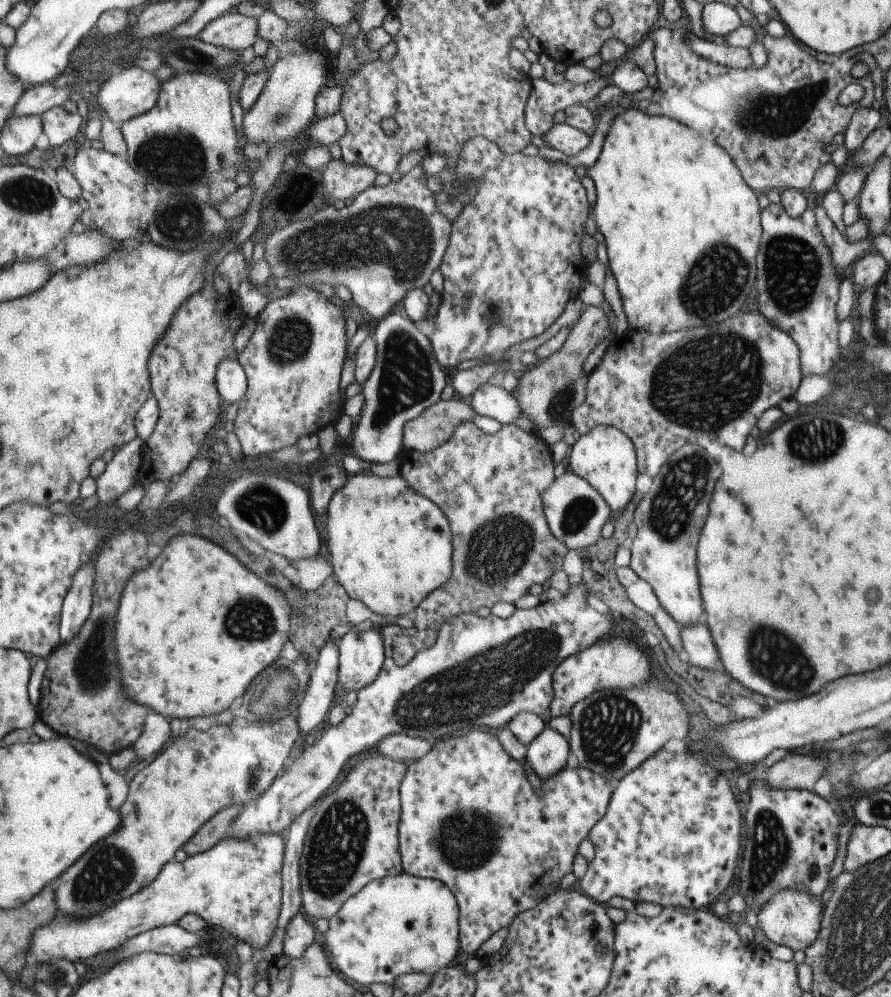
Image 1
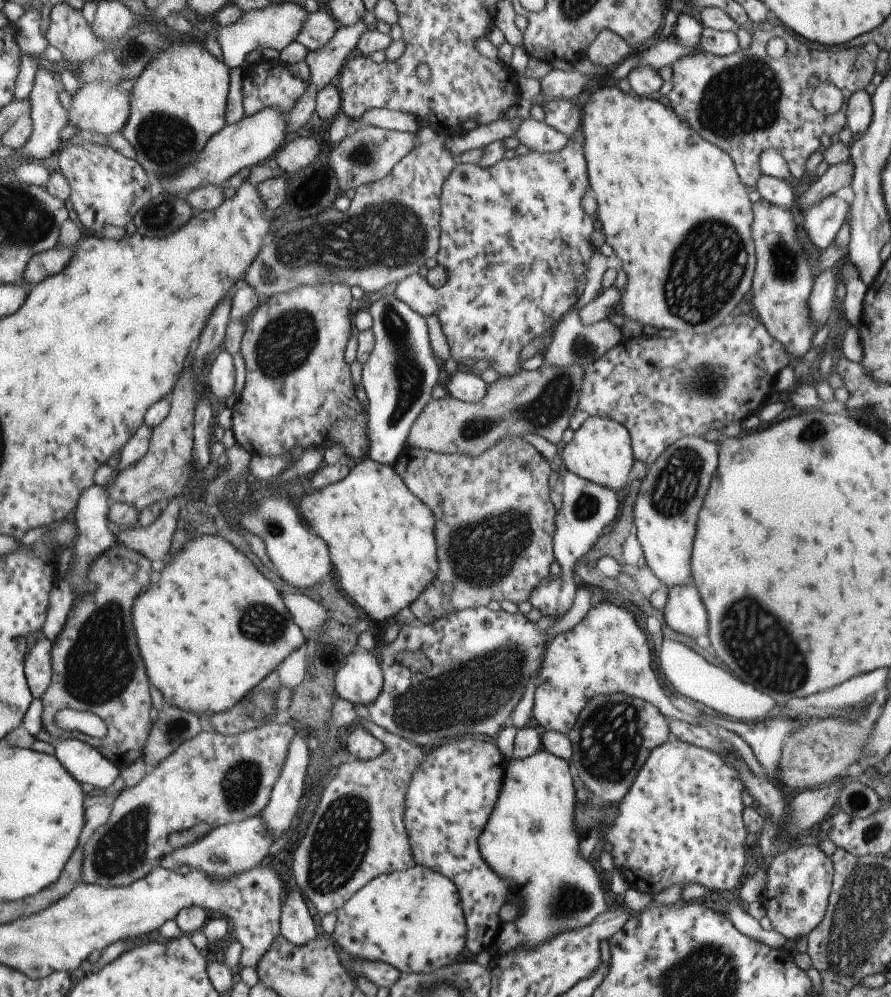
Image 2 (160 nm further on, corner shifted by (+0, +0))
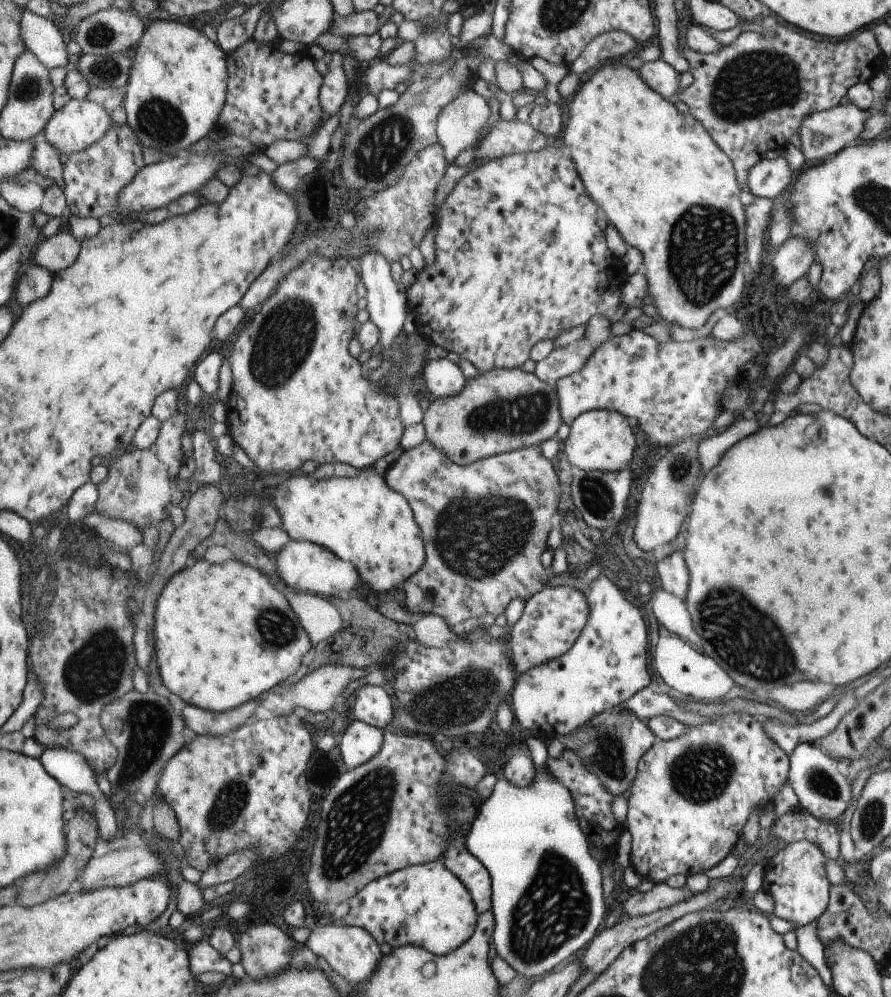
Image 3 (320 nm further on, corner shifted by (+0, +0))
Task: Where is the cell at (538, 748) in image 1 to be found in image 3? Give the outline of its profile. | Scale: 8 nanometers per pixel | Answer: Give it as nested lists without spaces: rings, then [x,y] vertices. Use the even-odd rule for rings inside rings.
[[[529,737],[525,750],[529,752],[533,764],[533,782],[517,788],[505,778],[497,779],[490,795],[479,805],[465,837],[465,848],[489,874],[490,912],[495,922],[490,941],[495,956],[515,970],[517,975],[539,980],[586,948],[598,932],[607,907],[602,896],[601,871],[591,857],[591,849],[577,822],[567,786],[563,786],[563,782],[547,770],[547,750],[540,737]]]

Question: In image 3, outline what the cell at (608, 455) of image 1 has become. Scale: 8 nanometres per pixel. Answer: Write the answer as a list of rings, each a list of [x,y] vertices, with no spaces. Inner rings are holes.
[[[607,409],[593,410],[575,418],[569,425],[569,436],[565,438],[561,451],[570,467],[599,472],[617,472],[627,468],[635,446],[627,419],[615,410]]]

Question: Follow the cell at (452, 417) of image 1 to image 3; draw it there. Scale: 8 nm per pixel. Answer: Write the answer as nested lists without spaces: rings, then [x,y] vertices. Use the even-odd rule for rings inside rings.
[[[507,369],[482,371],[466,378],[465,388],[459,394],[439,398],[429,405],[423,415],[422,424],[425,427],[425,439],[454,464],[469,465],[477,460],[498,453],[538,446],[541,442],[553,438],[561,425],[559,404],[555,393],[554,382],[541,382],[535,374],[522,370]]]

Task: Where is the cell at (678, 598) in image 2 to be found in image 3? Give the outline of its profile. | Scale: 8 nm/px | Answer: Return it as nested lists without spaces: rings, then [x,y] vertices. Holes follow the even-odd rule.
[[[673,550],[669,556],[659,556],[656,560],[655,572],[659,575],[661,590],[679,598],[685,602],[685,590],[687,590],[688,573],[684,558],[677,550]]]

